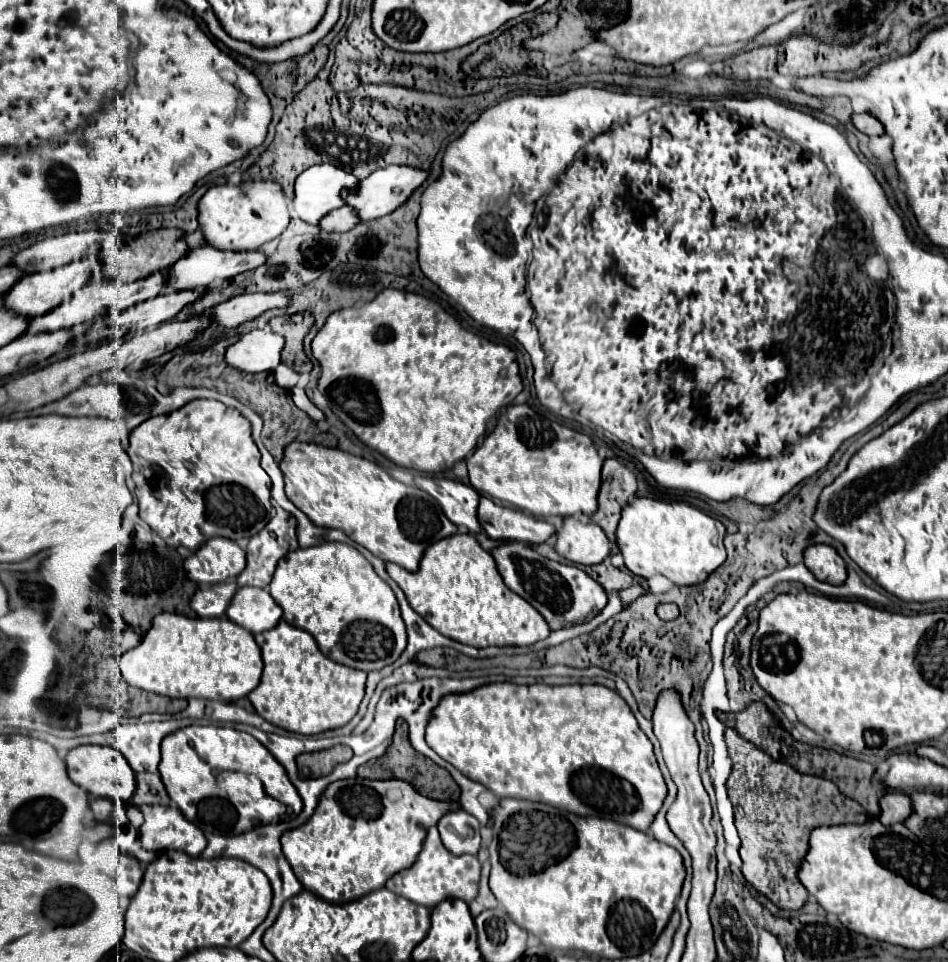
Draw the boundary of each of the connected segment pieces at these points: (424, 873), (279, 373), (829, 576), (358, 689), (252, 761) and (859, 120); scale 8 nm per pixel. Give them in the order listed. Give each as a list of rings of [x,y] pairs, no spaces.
[[[431,827],[427,833],[427,841],[423,845],[423,851],[419,853],[419,861],[411,869],[405,869],[403,873],[397,873],[387,881],[387,889],[411,899],[413,903],[419,903],[423,907],[433,909],[441,901],[453,897],[461,899],[465,903],[471,903],[479,893],[479,879],[481,879],[481,863],[475,855],[453,855],[447,849],[443,849],[441,837],[437,827]]]
[[[281,363],[277,369],[275,369],[275,381],[280,387],[288,389],[298,383],[300,374],[291,370],[294,369],[291,369],[291,367],[283,363]]]
[[[819,543],[811,545],[805,549],[803,555],[805,555],[805,565],[819,581],[841,585],[847,579],[845,561],[831,545],[819,545]]]
[[[283,619],[273,629],[257,633],[255,641],[261,647],[263,663],[265,663],[261,683],[255,687],[255,691],[249,693],[249,701],[253,703],[257,715],[261,715],[265,721],[269,721],[281,729],[301,733],[301,735],[315,735],[315,733],[323,733],[329,729],[337,729],[337,727],[347,725],[353,719],[353,715],[357,713],[359,703],[365,695],[367,673],[331,661],[329,657],[325,657],[319,651],[315,639],[309,633],[305,633],[299,627],[287,625]]]
[[[191,725],[179,729],[163,739],[159,771],[171,801],[203,833],[239,835],[255,829],[257,825],[279,823],[289,817],[297,817],[303,809],[303,801],[295,785],[289,781],[285,767],[267,751],[267,747],[263,747],[253,735],[243,731],[213,725]]]
[[[855,113],[855,115],[853,115],[853,123],[855,123],[855,127],[857,127],[861,133],[865,133],[865,135],[883,135],[883,133],[885,133],[881,121],[875,119],[875,117],[869,115],[869,113],[863,113],[863,115],[857,115],[857,113]]]

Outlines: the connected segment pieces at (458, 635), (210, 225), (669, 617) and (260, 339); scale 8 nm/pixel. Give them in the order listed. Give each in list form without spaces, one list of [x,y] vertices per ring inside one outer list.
[[[451,535],[433,543],[417,573],[409,573],[395,563],[387,563],[387,573],[403,589],[411,609],[441,635],[471,647],[529,647],[545,639],[551,631],[537,609],[505,587],[495,559],[473,535]]]
[[[259,181],[255,187],[249,187],[247,183],[213,185],[199,201],[199,225],[205,241],[217,249],[259,249],[263,243],[279,237],[287,229],[287,197],[277,181]]]
[[[663,603],[663,605],[657,607],[657,615],[659,615],[663,621],[673,621],[673,619],[679,617],[679,609],[677,609],[677,605],[673,605],[673,603]]]
[[[253,329],[227,347],[225,363],[245,373],[273,371],[281,363],[283,345],[285,339],[281,335],[265,329]]]

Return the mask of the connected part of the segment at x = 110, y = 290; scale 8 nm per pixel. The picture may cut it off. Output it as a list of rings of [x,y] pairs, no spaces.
[[[159,271],[159,273],[153,273],[145,279],[137,279],[133,283],[121,283],[121,281],[93,281],[89,283],[87,287],[83,287],[81,291],[77,291],[71,301],[65,301],[63,305],[59,305],[59,309],[53,309],[51,313],[43,315],[43,317],[37,317],[37,319],[31,319],[31,325],[29,325],[29,331],[27,333],[41,333],[41,331],[57,331],[57,329],[71,329],[75,325],[81,325],[81,323],[87,323],[87,321],[93,321],[95,317],[101,317],[105,313],[109,313],[111,309],[113,311],[125,311],[127,307],[135,305],[135,303],[141,303],[141,301],[147,301],[147,299],[153,299],[157,297],[163,287],[167,283],[167,271]]]

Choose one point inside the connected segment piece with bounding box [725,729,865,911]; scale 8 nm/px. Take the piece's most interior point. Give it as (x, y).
(776, 808)

